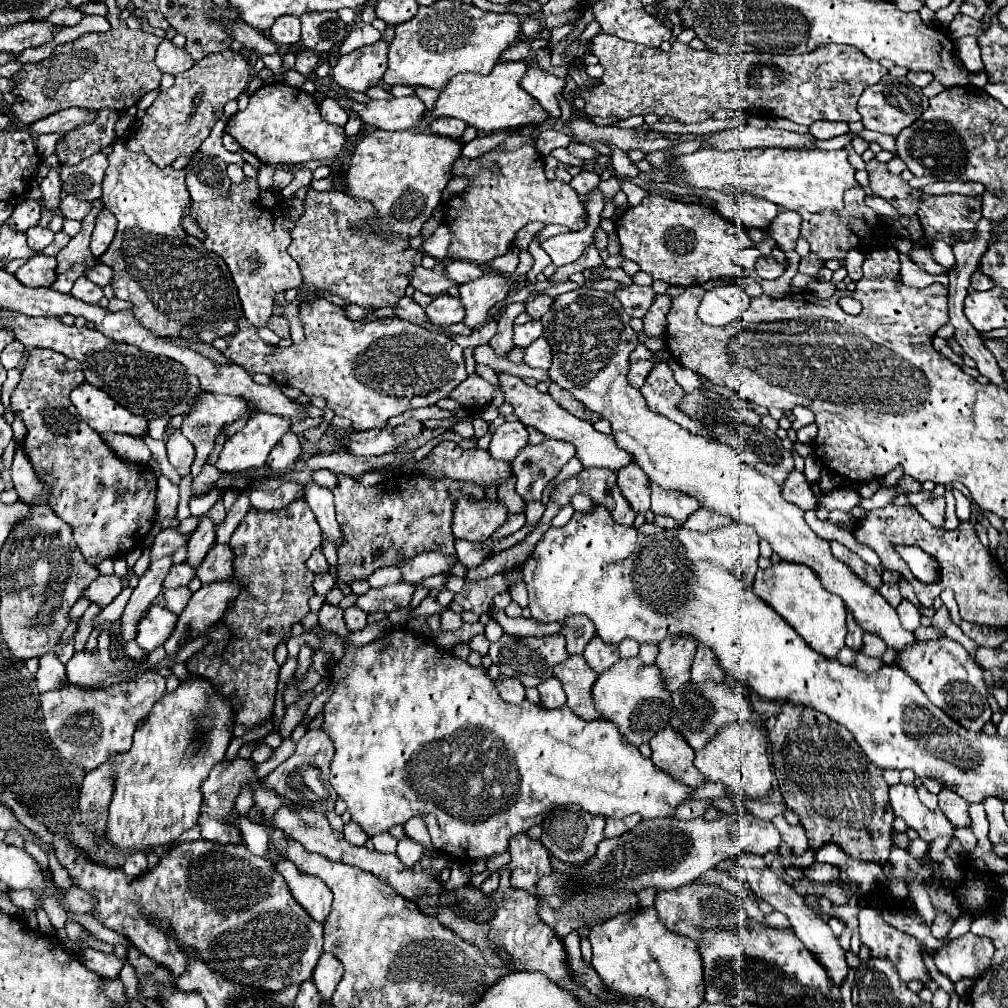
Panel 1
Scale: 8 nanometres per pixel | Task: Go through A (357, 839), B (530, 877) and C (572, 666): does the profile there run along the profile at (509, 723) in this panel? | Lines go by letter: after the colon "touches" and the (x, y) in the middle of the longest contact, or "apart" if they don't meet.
A: touches (361, 827)
B: touches (512, 837)
C: touches (581, 717)

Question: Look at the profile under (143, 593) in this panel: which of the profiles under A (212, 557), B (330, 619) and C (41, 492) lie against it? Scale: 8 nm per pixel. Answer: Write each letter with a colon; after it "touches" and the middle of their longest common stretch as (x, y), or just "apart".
A: apart
B: apart
C: apart

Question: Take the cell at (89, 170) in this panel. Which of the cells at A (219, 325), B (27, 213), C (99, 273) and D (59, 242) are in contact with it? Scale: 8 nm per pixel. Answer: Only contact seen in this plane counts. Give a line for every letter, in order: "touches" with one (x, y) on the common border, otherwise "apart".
A: touches (103, 177)
B: apart
C: apart
D: apart

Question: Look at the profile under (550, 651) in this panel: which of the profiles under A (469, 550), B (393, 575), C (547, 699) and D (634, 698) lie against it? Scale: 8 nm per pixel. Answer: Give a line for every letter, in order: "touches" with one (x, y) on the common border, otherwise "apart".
A: apart
B: apart
C: touches (545, 680)
D: apart

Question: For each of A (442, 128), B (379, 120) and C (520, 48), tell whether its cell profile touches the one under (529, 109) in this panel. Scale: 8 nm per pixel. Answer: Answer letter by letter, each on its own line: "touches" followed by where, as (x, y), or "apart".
A: touches (448, 117)
B: touches (420, 118)
C: touches (512, 60)

